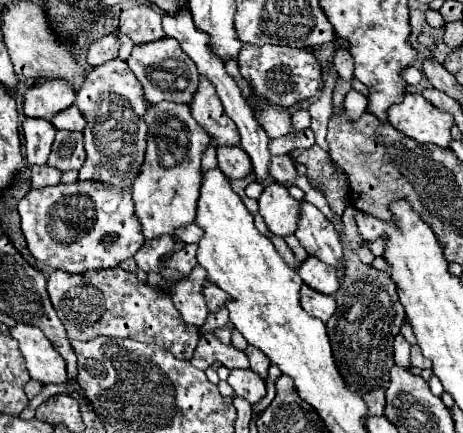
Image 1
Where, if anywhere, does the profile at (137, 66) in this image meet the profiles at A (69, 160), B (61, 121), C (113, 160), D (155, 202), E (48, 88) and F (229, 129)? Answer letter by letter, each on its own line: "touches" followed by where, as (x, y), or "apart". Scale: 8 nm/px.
A: apart
B: apart
C: touches (137, 80)
D: touches (168, 100)
E: apart
F: touches (195, 89)

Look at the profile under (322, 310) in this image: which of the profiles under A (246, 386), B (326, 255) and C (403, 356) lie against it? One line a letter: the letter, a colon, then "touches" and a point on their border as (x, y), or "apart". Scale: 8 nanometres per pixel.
A: apart
B: apart
C: apart

